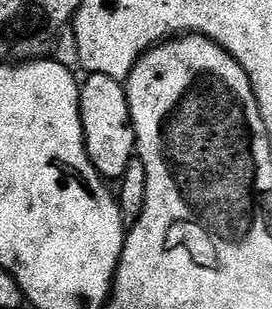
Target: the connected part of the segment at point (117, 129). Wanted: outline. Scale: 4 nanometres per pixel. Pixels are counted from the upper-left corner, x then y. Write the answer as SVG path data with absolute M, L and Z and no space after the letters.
M87 74L84 79L79 87L79 111L83 121L87 155L93 168L104 180L119 178L130 168L131 158L133 162L137 154L127 91L124 83L109 76Z

